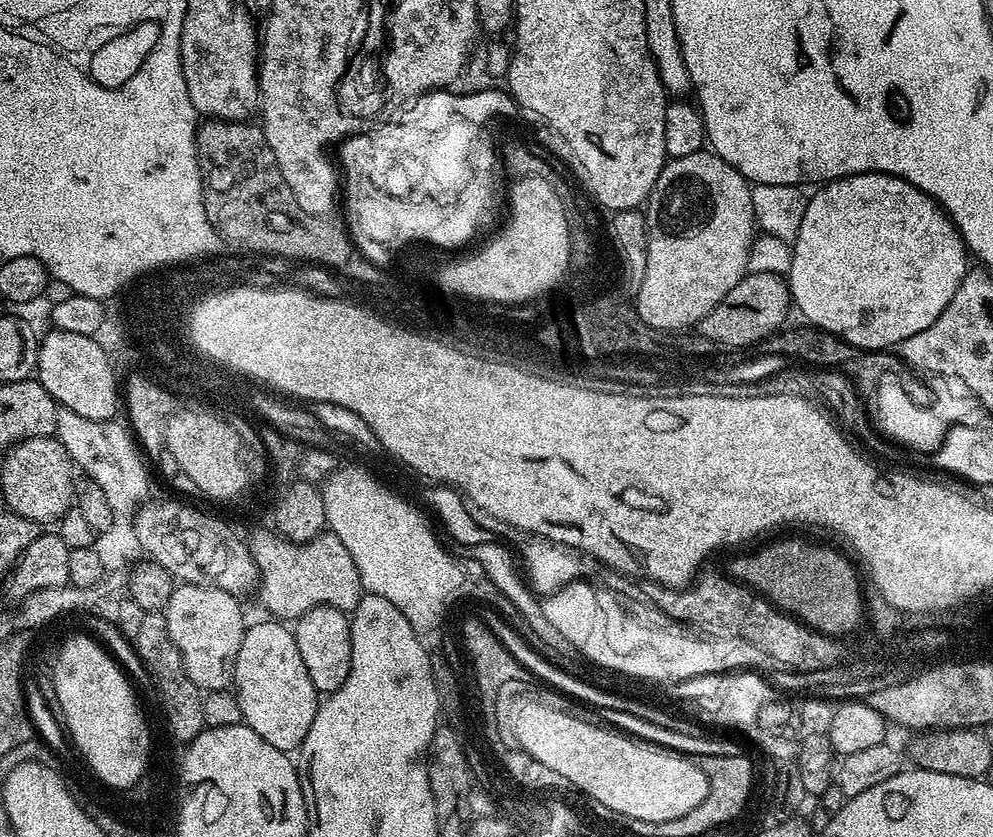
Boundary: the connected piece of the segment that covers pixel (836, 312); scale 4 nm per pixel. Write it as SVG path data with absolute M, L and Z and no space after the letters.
M863 172L857 176L843 176L840 180L827 181L817 187L813 196L807 197L806 214L802 214L802 226L798 230L795 240L791 241L792 265L786 274L786 283L790 293L791 303L805 316L809 325L820 328L822 331L832 332L840 336L848 344L856 348L869 350L892 350L906 338L914 338L914 334L926 330L950 306L950 298L962 286L964 276L970 270L970 253L964 247L964 239L956 228L956 223L950 219L947 212L937 204L936 199L927 196L922 189L915 188L910 181L885 172Z

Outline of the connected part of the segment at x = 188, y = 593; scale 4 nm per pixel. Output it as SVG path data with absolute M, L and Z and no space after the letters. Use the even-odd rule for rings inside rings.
M180 582L173 587L170 602L164 608L166 626L174 646L178 646L178 654L182 654L186 674L204 692L218 692L233 683L238 646L242 646L246 627L239 603L226 590Z

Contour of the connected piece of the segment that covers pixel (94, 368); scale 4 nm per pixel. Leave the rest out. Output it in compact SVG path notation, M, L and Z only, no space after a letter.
M49 330L43 333L40 340L40 353L36 363L35 375L40 385L62 408L82 414L82 418L91 420L111 420L117 414L118 400L110 394L110 377L102 366L102 358L92 340L70 338L67 333L52 334Z

